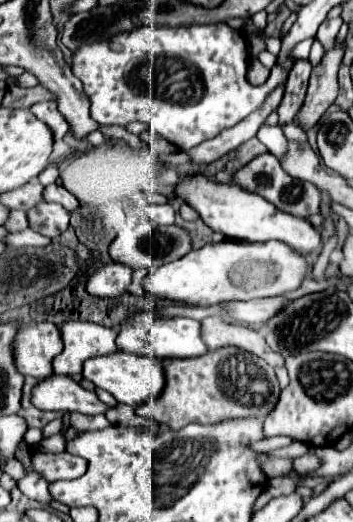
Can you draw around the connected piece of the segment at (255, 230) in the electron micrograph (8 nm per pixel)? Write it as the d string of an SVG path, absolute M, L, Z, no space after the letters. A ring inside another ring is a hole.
M196 175L196 177L182 179L182 185L176 193L198 211L202 221L212 231L216 231L228 239L240 239L240 241L278 239L278 241L286 243L290 249L300 251L300 255L304 255L304 257L312 257L320 249L320 233L312 227L312 223L308 219L278 211L278 207L268 203L264 197L244 191L238 185L214 183L214 181L206 179L204 175Z

